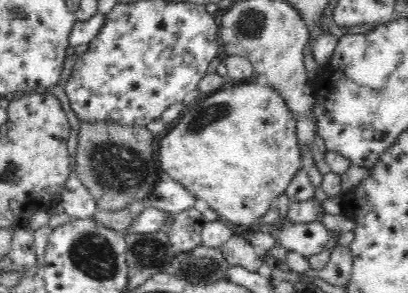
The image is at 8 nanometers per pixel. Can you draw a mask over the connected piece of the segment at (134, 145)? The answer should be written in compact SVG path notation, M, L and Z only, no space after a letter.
M112 121L81 122L73 170L88 188L98 212L114 212L130 202L146 199L161 174L154 155L154 135L146 126L114 124Z

